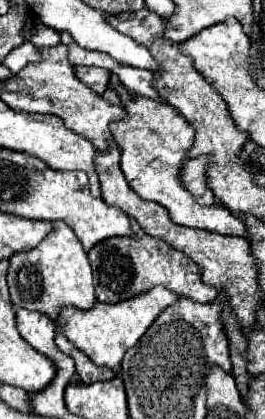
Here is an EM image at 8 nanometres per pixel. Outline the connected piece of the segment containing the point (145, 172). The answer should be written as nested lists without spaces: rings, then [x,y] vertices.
[[[118,83],[114,91],[118,93],[122,107],[128,109],[124,119],[110,125],[110,133],[122,151],[120,167],[128,185],[142,199],[148,199],[166,207],[174,223],[180,223],[184,227],[206,229],[220,235],[246,235],[244,223],[232,217],[232,213],[226,207],[198,205],[194,197],[180,183],[180,167],[194,141],[194,129],[184,121],[184,117],[180,117],[180,113],[172,105],[166,105],[162,101],[154,101],[148,97],[132,95],[122,83]]]

